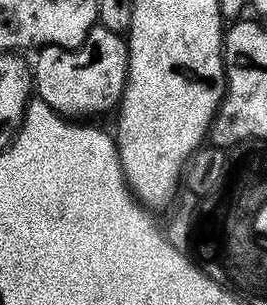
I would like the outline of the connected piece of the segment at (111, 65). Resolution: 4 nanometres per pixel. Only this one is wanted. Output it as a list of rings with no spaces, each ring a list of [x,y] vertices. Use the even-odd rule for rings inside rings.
[[[96,25],[76,47],[41,47],[39,55],[33,59],[33,91],[38,102],[49,105],[58,115],[64,117],[83,117],[79,115],[99,115],[102,111],[118,108],[127,83],[127,41],[122,34]]]

